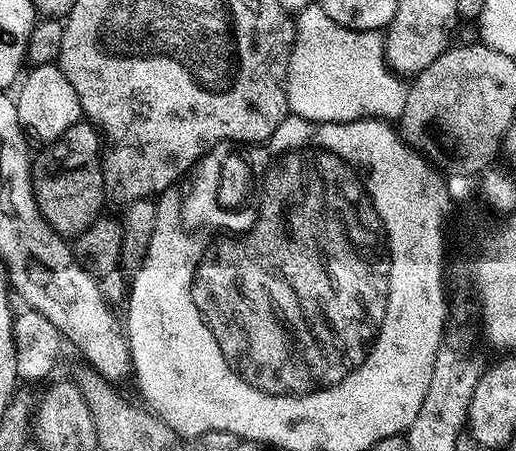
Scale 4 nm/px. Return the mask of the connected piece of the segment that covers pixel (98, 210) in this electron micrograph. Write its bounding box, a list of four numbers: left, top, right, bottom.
[32,120,106,239]

